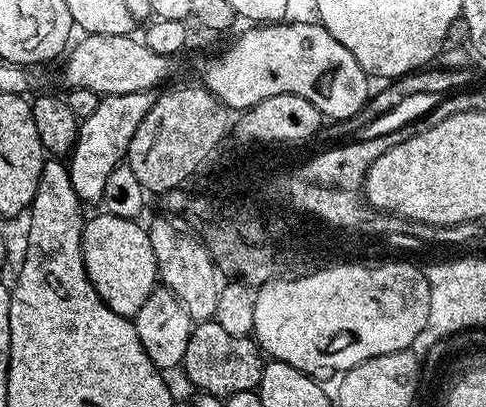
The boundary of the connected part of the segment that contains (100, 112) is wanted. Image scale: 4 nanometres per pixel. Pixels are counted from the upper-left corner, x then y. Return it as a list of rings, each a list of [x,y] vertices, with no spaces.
[[[154,91],[105,96],[100,99],[97,110],[93,110],[89,118],[81,121],[75,150],[69,157],[73,190],[77,190],[80,200],[88,205],[98,205],[102,201],[105,181],[109,174],[113,174],[117,165],[124,163],[129,142],[133,142],[137,126],[141,126],[145,114],[149,114],[149,110],[154,106],[155,97]]]

